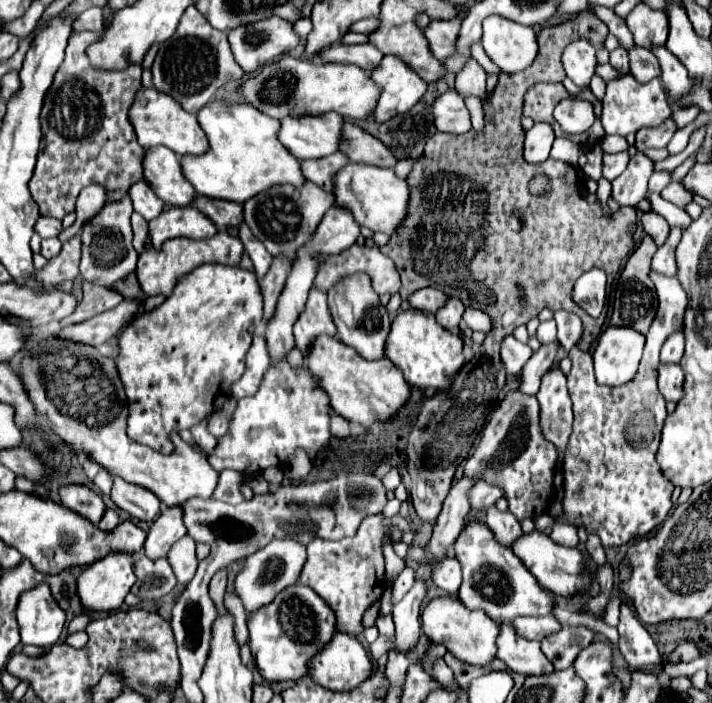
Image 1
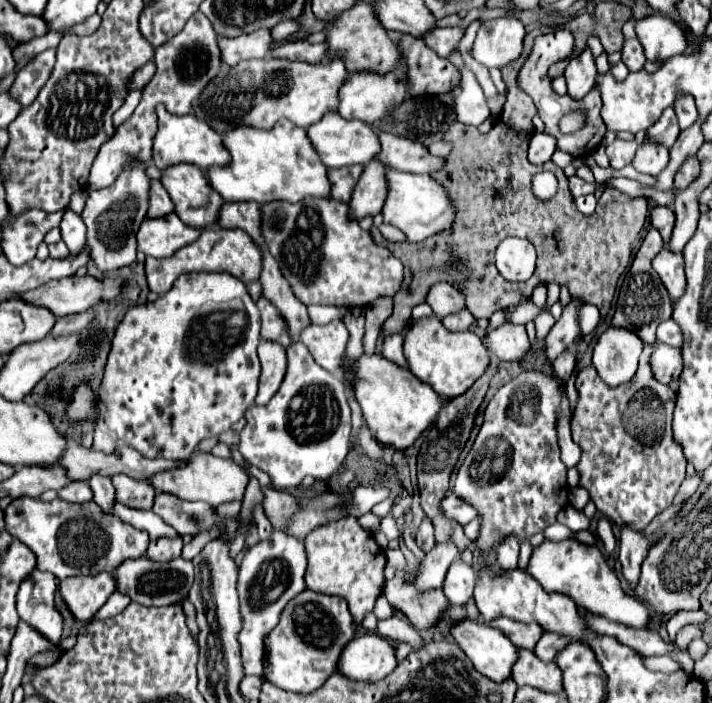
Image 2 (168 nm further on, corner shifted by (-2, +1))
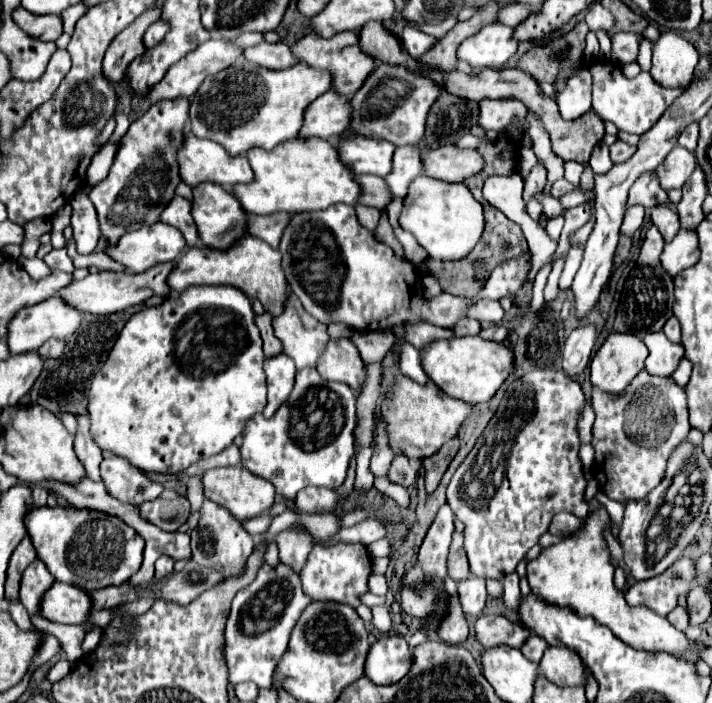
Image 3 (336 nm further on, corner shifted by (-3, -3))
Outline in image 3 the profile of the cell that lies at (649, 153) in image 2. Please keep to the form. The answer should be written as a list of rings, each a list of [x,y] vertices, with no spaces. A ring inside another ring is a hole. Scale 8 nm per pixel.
[[[644,172],[638,176],[638,180],[634,182],[634,186],[630,188],[630,196],[628,196],[628,206],[632,204],[642,204],[644,208],[654,208],[658,204],[668,202],[666,190],[660,188],[660,180],[656,176],[656,172]]]

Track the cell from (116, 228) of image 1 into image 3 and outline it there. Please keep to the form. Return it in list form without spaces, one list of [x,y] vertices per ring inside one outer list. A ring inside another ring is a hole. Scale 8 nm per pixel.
[[[186,98],[160,100],[142,118],[132,122],[128,132],[122,136],[108,176],[90,192],[90,200],[98,214],[100,232],[108,246],[116,246],[118,238],[126,232],[132,232],[146,222],[156,222],[160,212],[168,206],[168,200],[172,200],[174,188],[180,182],[176,144],[180,144],[180,130],[184,130],[186,120]],[[170,134],[174,138],[170,138]]]

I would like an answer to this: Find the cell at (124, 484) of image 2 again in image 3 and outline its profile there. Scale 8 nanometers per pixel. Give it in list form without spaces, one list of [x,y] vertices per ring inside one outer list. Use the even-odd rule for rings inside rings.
[[[118,456],[104,460],[100,464],[100,472],[108,492],[112,492],[112,496],[116,496],[120,502],[140,506],[148,500],[156,500],[164,490],[162,484],[150,482],[138,468],[132,468],[128,460]]]

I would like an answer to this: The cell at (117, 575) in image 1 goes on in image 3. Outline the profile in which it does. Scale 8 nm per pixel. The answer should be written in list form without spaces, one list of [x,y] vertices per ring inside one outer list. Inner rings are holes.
[[[54,582],[44,594],[44,604],[40,604],[40,614],[52,622],[60,624],[84,624],[90,616],[92,596],[86,590],[72,584]]]

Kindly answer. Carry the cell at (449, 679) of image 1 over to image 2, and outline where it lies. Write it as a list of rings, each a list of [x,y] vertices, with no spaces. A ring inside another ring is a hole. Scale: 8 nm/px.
[[[399,616],[379,620],[377,632],[379,632],[379,636],[393,640],[393,642],[409,642],[413,646],[413,650],[419,650],[423,646],[419,632],[411,624],[407,624],[405,620],[401,620]]]

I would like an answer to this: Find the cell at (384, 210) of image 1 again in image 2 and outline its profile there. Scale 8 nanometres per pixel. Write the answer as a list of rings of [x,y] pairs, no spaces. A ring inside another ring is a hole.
[[[389,172],[389,196],[383,206],[383,218],[387,224],[401,228],[407,234],[407,242],[423,242],[429,236],[449,230],[455,222],[457,208],[453,206],[449,192],[429,174],[407,174],[407,172]]]

